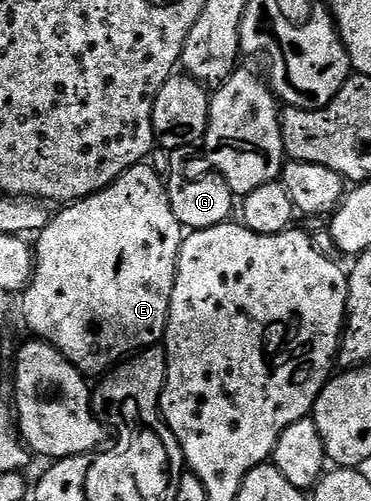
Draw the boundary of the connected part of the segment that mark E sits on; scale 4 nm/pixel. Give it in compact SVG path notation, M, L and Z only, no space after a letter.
M141 163L130 167L118 180L110 183L102 191L91 193L80 201L73 201L65 204L60 214L49 220L47 227L40 230L34 241L34 252L36 254L36 272L32 274L30 283L24 288L19 298L20 309L24 312L24 321L33 338L46 341L53 345L63 357L68 358L69 363L80 373L91 375L100 373L104 375L109 372L117 363L131 358L133 355L156 346L159 346L164 339L164 332L168 326L170 315L170 295L174 291L174 279L176 278L176 264L180 248L184 242L186 233L175 218L171 210L171 199L168 198L168 186L165 178L155 173L148 166L148 163Z

